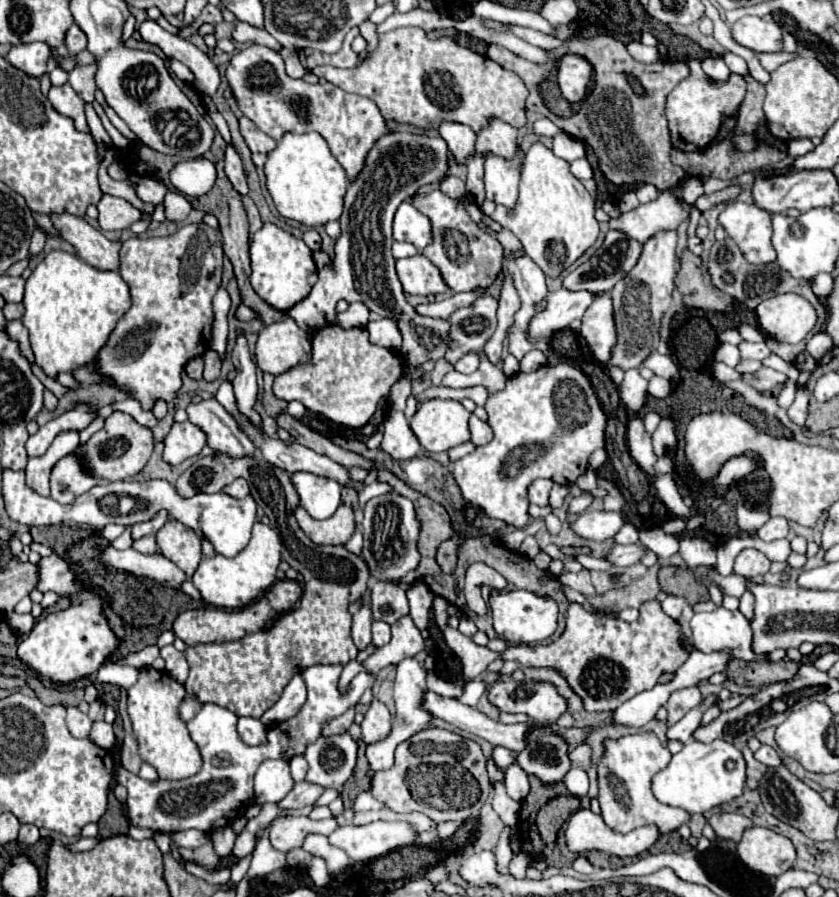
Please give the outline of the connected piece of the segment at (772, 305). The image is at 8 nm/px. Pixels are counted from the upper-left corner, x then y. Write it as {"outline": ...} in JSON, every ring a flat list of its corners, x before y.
{"outline":[[778,294,762,300,756,308,758,324,778,342,798,344,816,324,814,306,800,294]]}

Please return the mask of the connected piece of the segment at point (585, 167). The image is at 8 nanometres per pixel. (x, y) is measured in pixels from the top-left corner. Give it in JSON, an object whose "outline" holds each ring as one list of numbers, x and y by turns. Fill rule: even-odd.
{"outline":[[580,158,580,160,570,162,570,170,572,170,572,174,576,178,584,178,584,180,592,178,592,168,590,168,590,164,588,164,586,158]]}

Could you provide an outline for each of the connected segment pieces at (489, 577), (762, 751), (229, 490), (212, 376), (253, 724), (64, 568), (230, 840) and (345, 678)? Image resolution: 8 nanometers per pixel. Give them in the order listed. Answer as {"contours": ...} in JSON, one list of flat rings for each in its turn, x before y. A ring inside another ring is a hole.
{"contours":[[[476,562,468,567,463,594,468,608,480,616,485,615,489,609,482,597,482,586,500,592,506,588,506,578,482,562]],[[760,746,760,748,756,750,754,758,756,758,758,762,766,764,766,766,772,766,772,768,774,768,774,766,782,766,782,760,780,760,778,752,776,752,772,746]],[[238,478,238,480,234,480,232,484,228,484,228,486,224,486,224,492,228,494,228,496,234,496,234,498,244,498,244,496,248,496,248,482,244,480,244,478]],[[208,350,204,354,204,380,208,380,208,382,216,380,220,376,220,366,222,366,222,362,220,362,218,354,214,350]],[[240,718,238,720,238,730,240,730,240,738,246,744,260,744,266,740,266,730,268,726,262,724,258,718]],[[52,554,46,556,38,562,38,590,48,592,54,590,60,596,70,596,74,600,74,594,70,594,70,582,80,582,76,580,76,574,72,572,70,564,62,560,60,556]],[[226,826,226,828,222,828,222,830,214,830,214,832,210,834,210,840,212,840,212,844,214,844,214,852,216,852,220,858,224,858,224,856,230,856,230,854,232,854,234,840,236,840,236,832,234,832,230,826]],[[350,660,350,662,344,666,344,672,342,672,342,676,340,676,340,692,346,690,346,684,348,684,358,672,362,672,362,664,360,664,358,660]]]}

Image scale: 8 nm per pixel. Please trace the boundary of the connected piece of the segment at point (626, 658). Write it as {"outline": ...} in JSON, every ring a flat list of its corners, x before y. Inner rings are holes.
{"outline":[[644,602,640,606,640,618,632,624,616,620,612,616,602,616,594,612,586,612,580,604,570,604,568,620,564,634,552,644,536,644,536,646,508,646,504,654,490,652,486,646,460,646,452,648,464,666,464,680,448,684,446,680,435,676,433,670,428,670,426,686,428,690,456,698,462,694,464,682,480,676,486,666,494,658,518,660,522,666,532,668,554,668,560,676,566,678,570,688,582,698,586,712,608,712,630,700,642,690,650,690,656,686,662,674,672,674,686,662,690,648,682,642,682,626,662,612,660,602]]}

